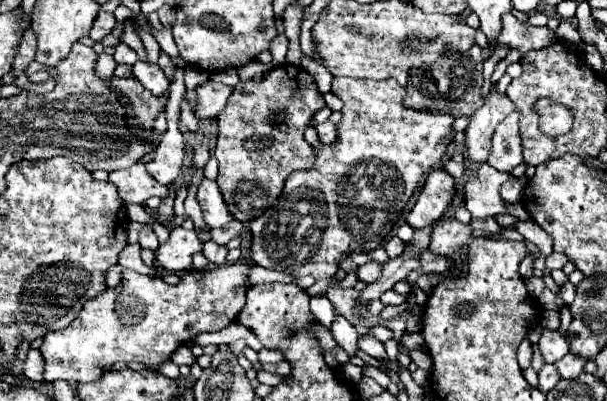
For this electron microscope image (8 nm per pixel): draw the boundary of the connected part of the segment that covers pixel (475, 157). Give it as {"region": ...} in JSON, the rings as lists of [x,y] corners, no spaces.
{"region":[[[494,87],[484,99],[484,105],[472,115],[470,125],[466,127],[466,161],[468,167],[472,161],[486,161],[490,151],[490,137],[496,125],[514,109],[514,103],[506,95],[496,95]]]}

